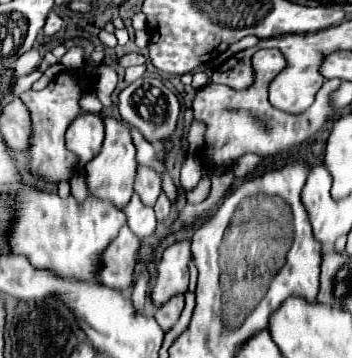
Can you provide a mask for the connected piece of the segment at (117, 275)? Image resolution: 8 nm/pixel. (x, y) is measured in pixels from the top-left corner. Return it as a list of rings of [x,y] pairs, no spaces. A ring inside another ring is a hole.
[[[123,226],[109,250],[105,250],[105,266],[99,270],[101,284],[115,290],[129,290],[133,286],[133,268],[137,264],[139,246],[139,238],[129,226]]]

